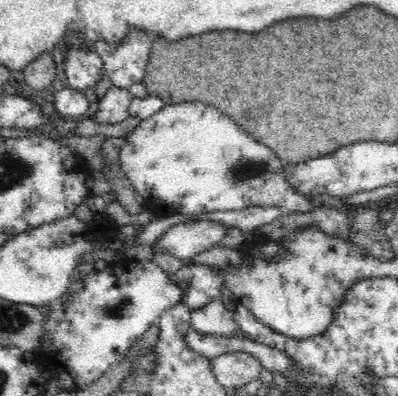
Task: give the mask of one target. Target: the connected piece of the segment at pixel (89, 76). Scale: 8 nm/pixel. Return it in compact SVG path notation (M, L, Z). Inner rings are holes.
M91 47L73 48L66 54L64 72L68 87L88 94L103 77L104 63L102 57Z

